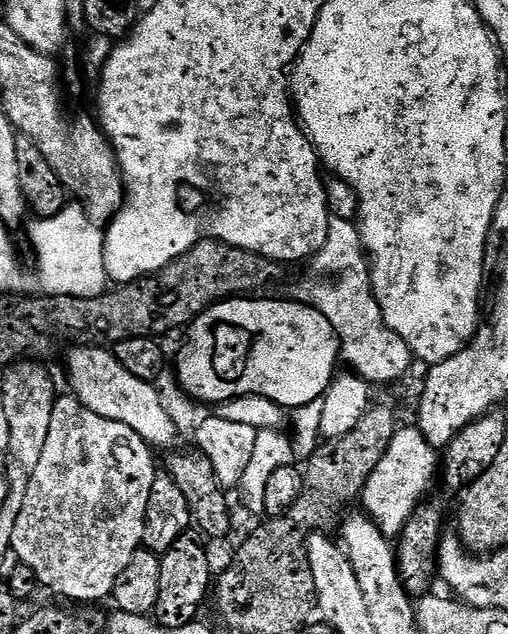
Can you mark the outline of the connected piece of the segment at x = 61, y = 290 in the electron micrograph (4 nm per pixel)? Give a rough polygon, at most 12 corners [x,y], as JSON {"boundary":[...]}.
{"boundary":[[78,202],[31,227],[48,296],[108,290],[104,232]]}

